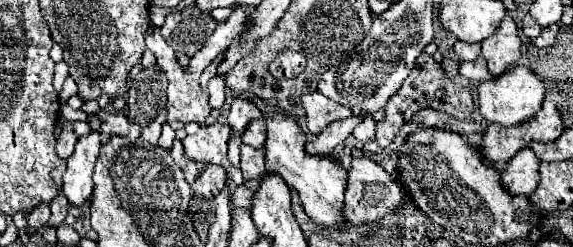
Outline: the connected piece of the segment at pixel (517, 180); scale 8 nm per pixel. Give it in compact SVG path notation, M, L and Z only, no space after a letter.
M530 147L518 151L502 171L502 185L506 187L506 191L512 195L530 197L530 193L538 187L540 181L538 175L540 163L542 161L536 157L536 153Z

